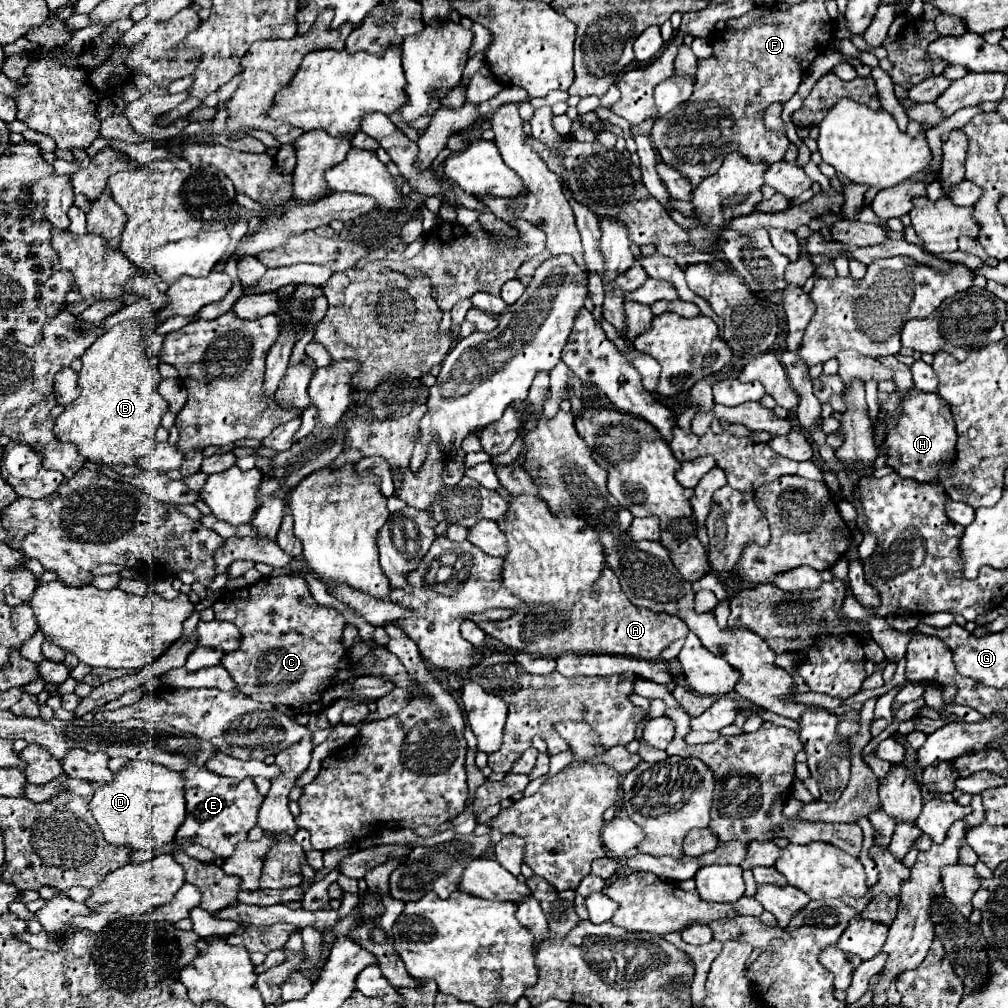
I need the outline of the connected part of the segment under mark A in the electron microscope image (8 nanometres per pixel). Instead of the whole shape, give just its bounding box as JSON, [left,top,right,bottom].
[479,568,687,660]

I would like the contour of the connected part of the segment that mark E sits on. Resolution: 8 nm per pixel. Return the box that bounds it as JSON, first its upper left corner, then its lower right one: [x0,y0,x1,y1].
[177,768,263,858]

